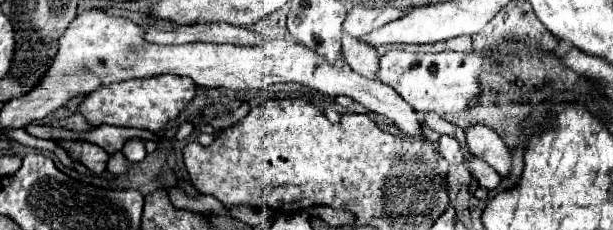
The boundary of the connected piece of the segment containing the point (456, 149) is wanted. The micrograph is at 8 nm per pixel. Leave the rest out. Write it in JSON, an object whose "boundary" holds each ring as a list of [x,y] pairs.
{"boundary":[[[441,136],[439,138],[439,150],[451,164],[461,164],[463,162],[463,148],[453,136]]]}

